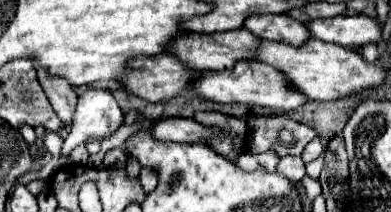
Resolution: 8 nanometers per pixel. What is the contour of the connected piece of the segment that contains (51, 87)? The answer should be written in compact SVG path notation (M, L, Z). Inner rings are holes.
M38 73L38 81L40 81L52 109L56 111L56 115L66 125L72 125L72 115L74 115L76 101L78 101L78 95L72 89L72 85L68 81L62 81L62 77L46 77L46 73Z

